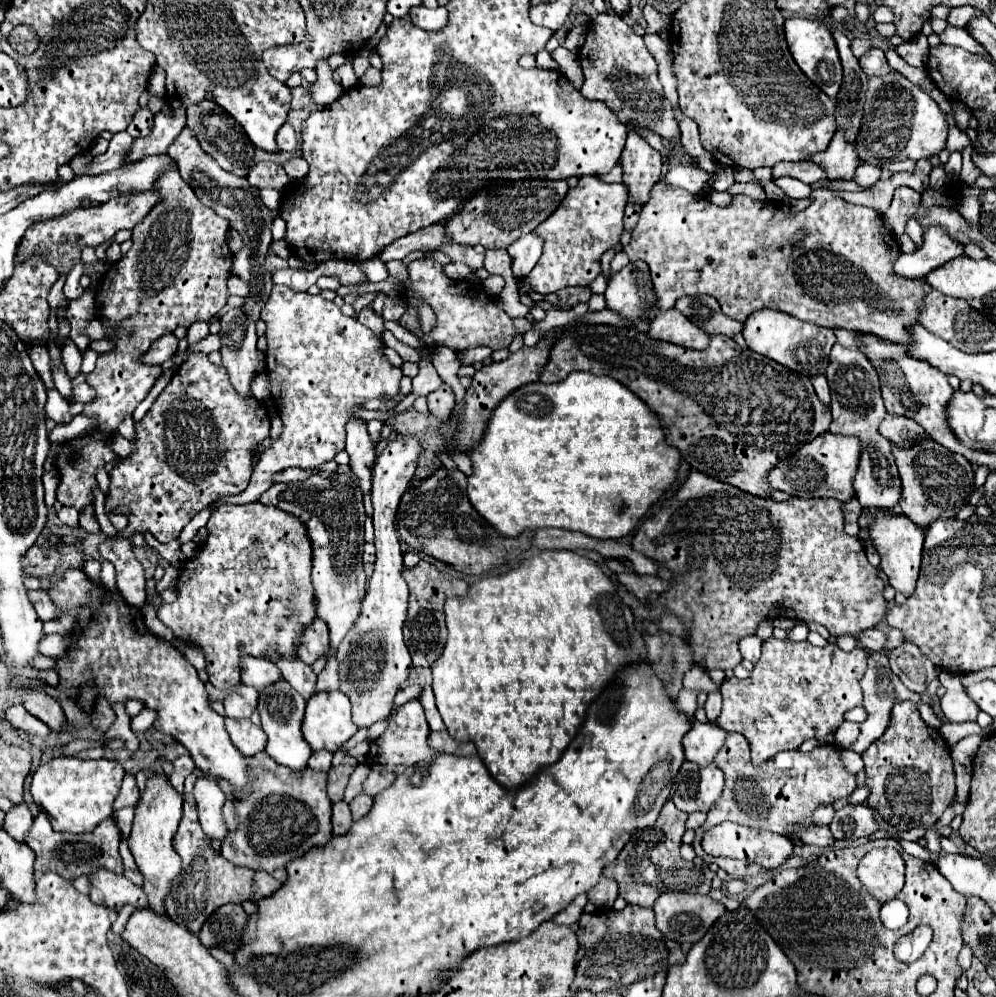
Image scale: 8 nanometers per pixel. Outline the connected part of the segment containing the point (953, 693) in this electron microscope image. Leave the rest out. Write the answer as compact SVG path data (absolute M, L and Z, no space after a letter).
M942 670L938 674L938 680L946 688L946 694L942 696L942 712L946 720L948 722L974 722L978 716L978 706L974 706L974 702L970 702L970 698L966 696L960 676Z

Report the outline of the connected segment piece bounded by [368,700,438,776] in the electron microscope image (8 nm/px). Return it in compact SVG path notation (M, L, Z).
M418 700L406 702L404 706L398 708L398 712L394 714L394 720L390 718L388 728L382 732L382 736L370 742L370 752L368 752L370 768L400 776L408 766L422 762L422 760L432 760L438 752L428 746L428 734L430 734L430 728L428 728L422 704Z

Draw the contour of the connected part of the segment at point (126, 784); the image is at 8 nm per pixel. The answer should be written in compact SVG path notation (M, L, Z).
M126 774L124 782L122 782L122 790L120 790L118 798L114 800L114 812L120 808L126 808L126 806L136 806L138 800L140 800L140 792L136 788L136 780L132 774Z

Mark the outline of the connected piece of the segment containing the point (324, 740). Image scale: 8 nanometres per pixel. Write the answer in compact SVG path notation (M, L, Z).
M316 692L306 706L302 722L304 740L312 750L336 752L356 732L358 726L350 716L350 700L342 692Z

